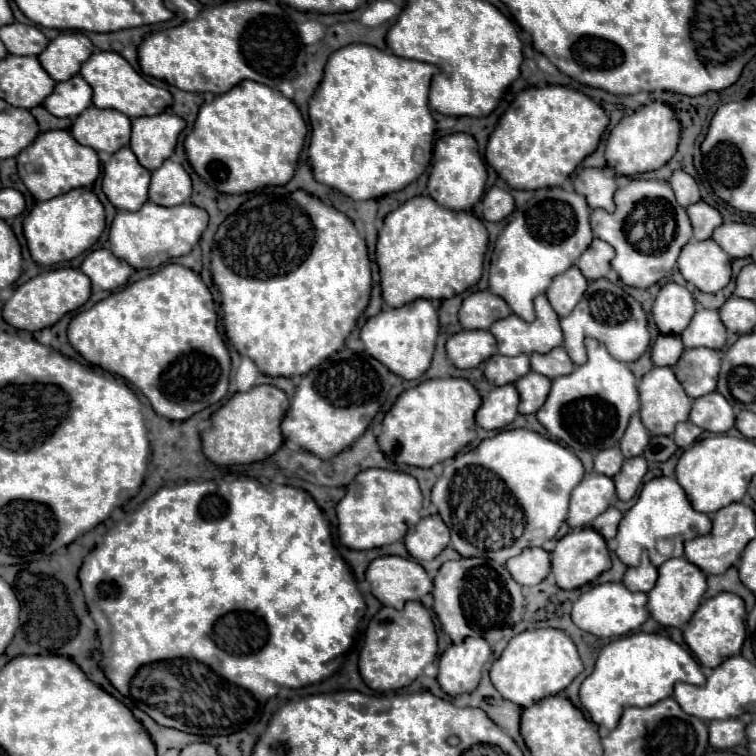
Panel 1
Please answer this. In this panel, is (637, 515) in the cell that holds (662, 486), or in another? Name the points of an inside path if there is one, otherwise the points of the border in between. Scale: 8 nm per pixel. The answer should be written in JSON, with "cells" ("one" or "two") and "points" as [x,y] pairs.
{"cells":"one","points":[[647,498]]}

